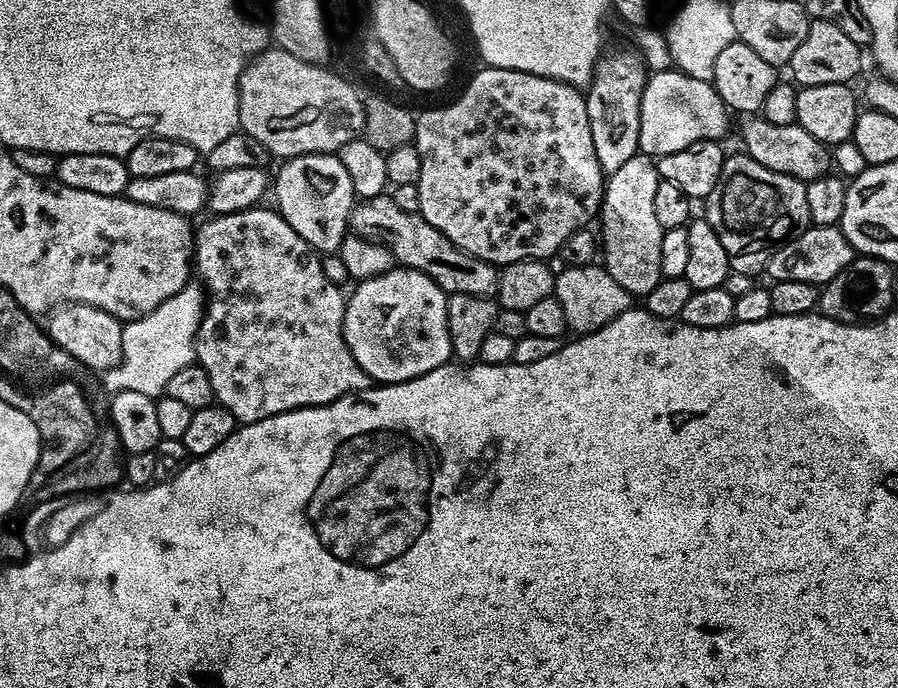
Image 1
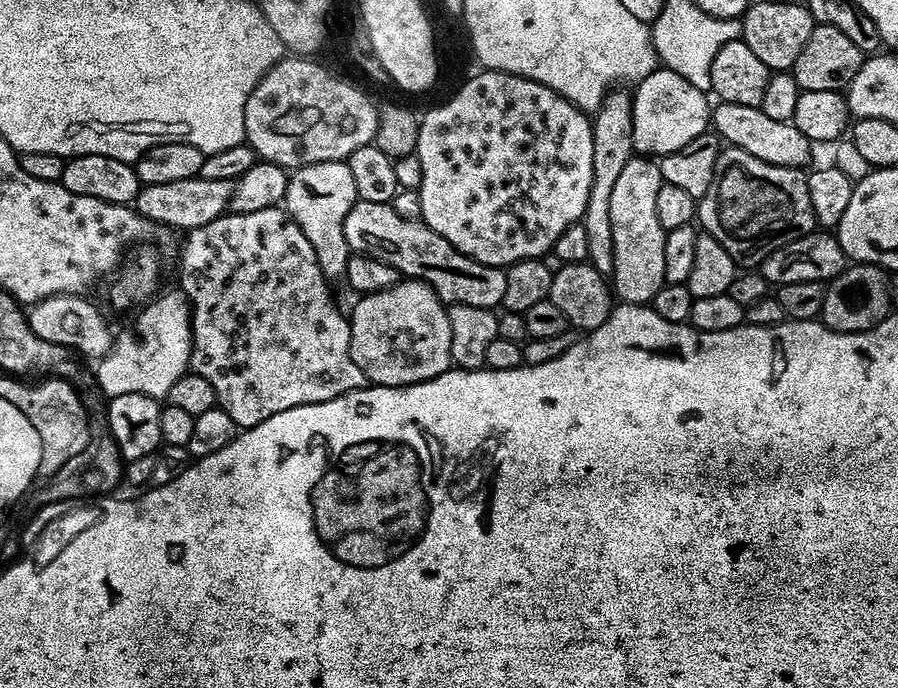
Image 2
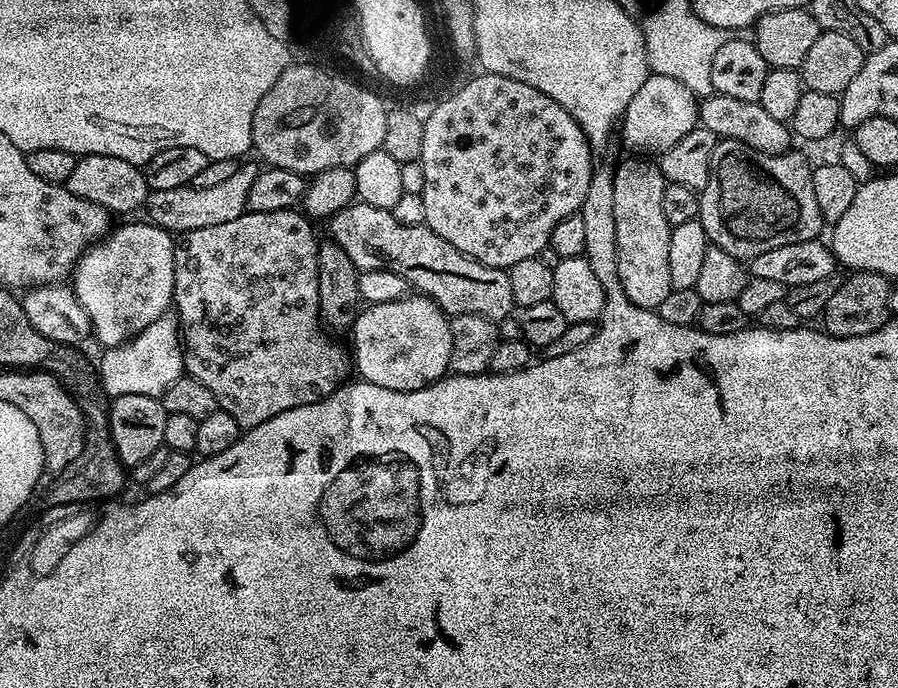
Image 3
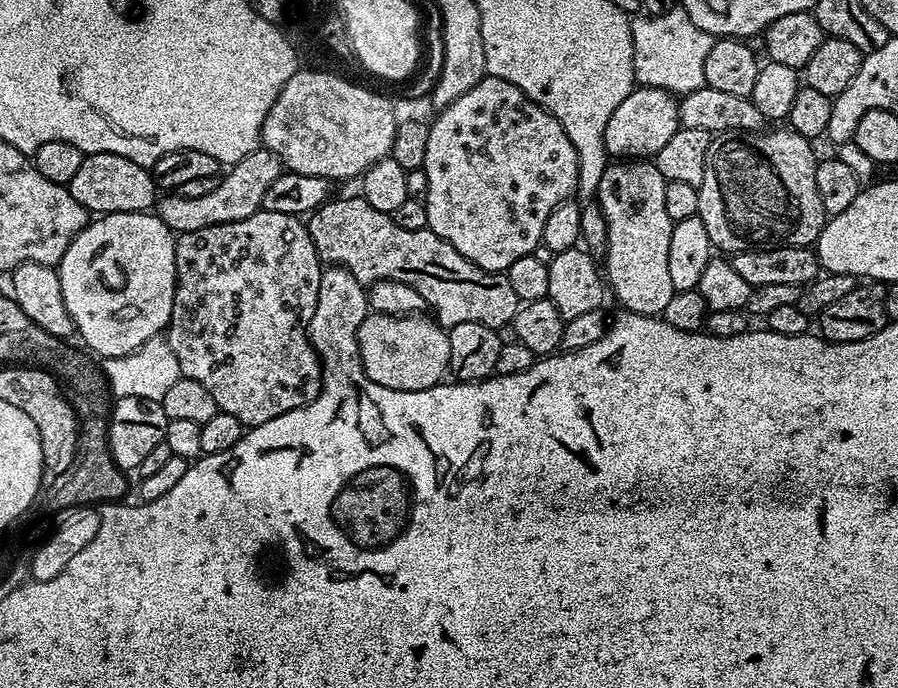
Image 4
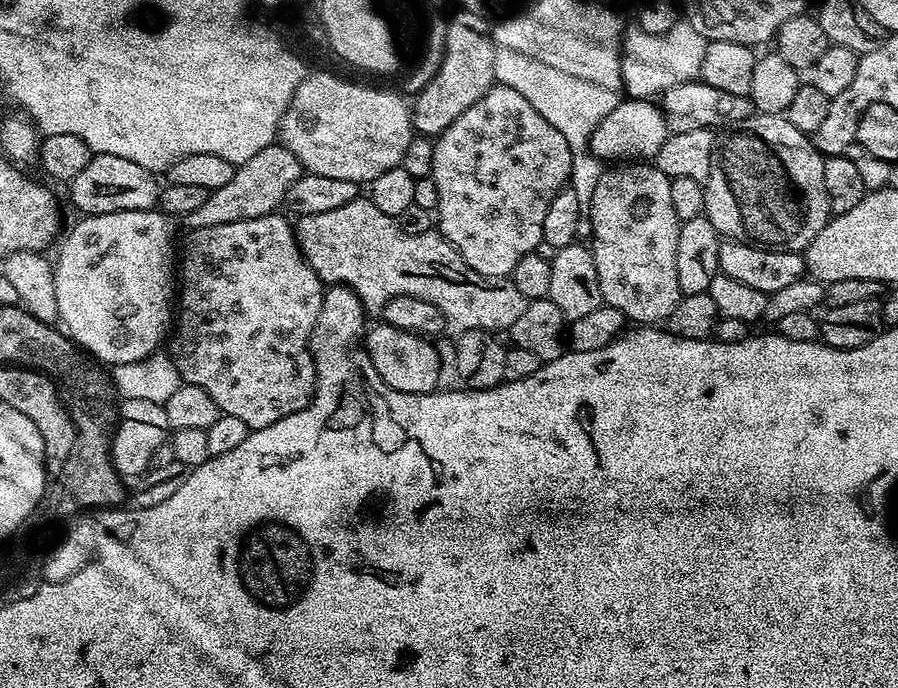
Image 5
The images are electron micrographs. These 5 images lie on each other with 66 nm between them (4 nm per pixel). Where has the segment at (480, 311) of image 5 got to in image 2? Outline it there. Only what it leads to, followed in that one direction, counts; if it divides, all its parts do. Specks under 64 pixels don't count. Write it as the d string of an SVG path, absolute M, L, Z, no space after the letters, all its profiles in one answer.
M357 199L356 205L350 210L350 214L346 214L344 233L349 249L355 255L369 256L375 260L381 260L390 266L394 266L394 270L399 272L401 277L421 280L422 283L429 284L445 305L461 304L462 306L478 306L479 308L493 310L499 309L503 305L504 295L506 294L505 269L483 264L466 254L462 254L454 246L450 246L450 242L446 242L446 238L442 238L442 234L430 230L430 226L425 224L423 220L407 220L399 214L394 214L391 204Z

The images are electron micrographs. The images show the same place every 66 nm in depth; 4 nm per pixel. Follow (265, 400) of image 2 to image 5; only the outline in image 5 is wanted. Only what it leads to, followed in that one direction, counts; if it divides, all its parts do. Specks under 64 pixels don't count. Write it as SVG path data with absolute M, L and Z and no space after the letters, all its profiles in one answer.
M273 214L246 218L242 222L226 222L223 226L206 226L205 228L191 229L184 240L184 248L178 252L178 315L174 320L174 336L176 345L170 349L172 360L181 381L194 386L202 386L214 402L218 402L221 413L230 418L239 418L246 422L249 430L265 428L298 410L308 407L312 402L312 394L316 391L316 364L312 360L312 349L308 347L312 337L312 327L322 310L325 283L314 274L314 270L300 253L300 246L296 242L296 230L293 221L287 215Z

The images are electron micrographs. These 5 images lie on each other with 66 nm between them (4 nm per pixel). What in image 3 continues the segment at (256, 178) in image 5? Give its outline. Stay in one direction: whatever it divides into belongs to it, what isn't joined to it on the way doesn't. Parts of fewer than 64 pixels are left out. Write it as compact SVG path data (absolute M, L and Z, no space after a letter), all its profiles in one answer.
M241 163L235 174L231 175L226 182L215 184L213 187L198 189L189 186L178 190L149 192L146 205L147 219L173 234L183 234L190 230L206 230L206 226L218 226L221 222L230 222L248 211L250 186L254 186L257 175L258 168L252 164Z

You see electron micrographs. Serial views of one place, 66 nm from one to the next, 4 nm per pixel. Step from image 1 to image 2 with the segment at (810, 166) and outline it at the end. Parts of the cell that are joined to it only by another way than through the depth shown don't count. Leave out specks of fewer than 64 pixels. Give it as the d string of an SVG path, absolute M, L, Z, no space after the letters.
M717 103L711 109L711 127L725 145L746 150L746 154L754 154L754 158L762 158L762 162L770 162L774 166L803 169L814 149L813 141L808 140L795 124L766 118L760 107Z

